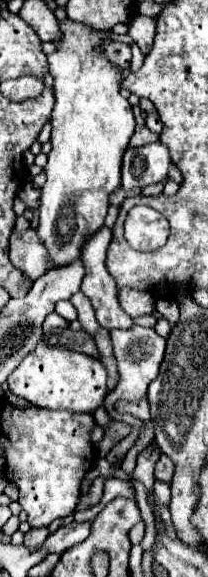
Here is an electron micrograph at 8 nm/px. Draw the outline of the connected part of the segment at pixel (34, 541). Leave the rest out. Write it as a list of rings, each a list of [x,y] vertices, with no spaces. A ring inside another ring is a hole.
[[[43,527],[43,529],[31,529],[31,531],[25,533],[23,545],[25,545],[27,549],[39,549],[47,537],[49,537],[47,527]]]

